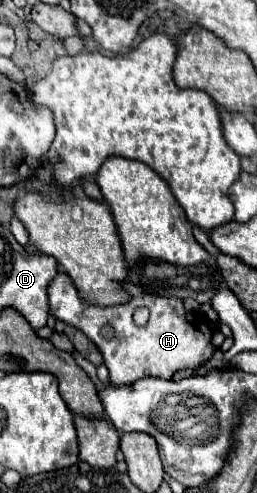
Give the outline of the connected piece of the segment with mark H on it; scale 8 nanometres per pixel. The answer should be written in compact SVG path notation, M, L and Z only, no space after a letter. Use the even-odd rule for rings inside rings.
M59 271L49 285L49 307L57 319L81 329L99 347L113 385L135 383L141 377L171 379L179 369L197 371L199 365L205 365L215 351L211 341L213 329L203 315L195 316L195 323L191 323L194 322L194 314L185 310L181 299L151 295L131 283L127 303L99 307L81 299L71 277L65 271ZM137 307L147 307L151 313L147 325L143 327L133 323L133 311Z

